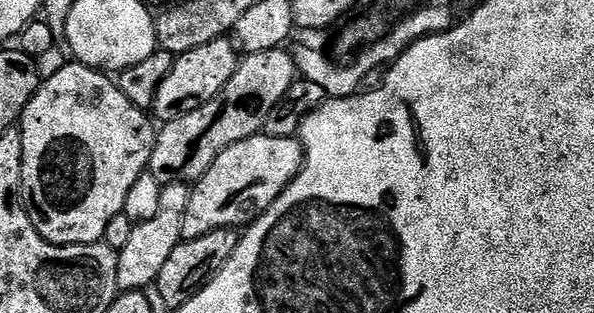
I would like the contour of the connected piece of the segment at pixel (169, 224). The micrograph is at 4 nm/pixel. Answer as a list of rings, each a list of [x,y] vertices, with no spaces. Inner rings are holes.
[[[167,184],[160,194],[160,210],[156,210],[156,218],[148,218],[148,222],[136,224],[132,230],[132,238],[128,238],[128,246],[118,253],[118,286],[122,292],[146,290],[157,281],[160,270],[164,270],[164,262],[168,262],[168,254],[181,244],[184,214],[190,201],[190,188],[184,184]]]

